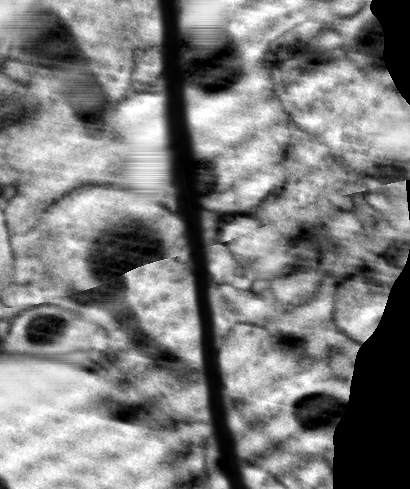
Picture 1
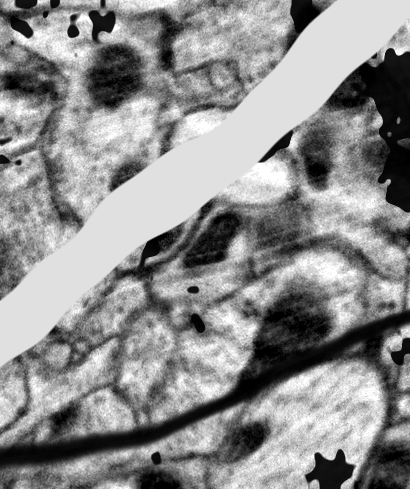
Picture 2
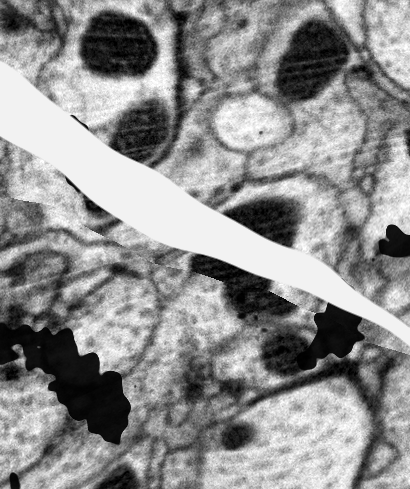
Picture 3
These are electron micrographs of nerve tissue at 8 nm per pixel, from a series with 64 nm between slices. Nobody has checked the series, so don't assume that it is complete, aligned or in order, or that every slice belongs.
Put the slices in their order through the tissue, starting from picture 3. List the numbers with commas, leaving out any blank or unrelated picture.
3, 1, 2

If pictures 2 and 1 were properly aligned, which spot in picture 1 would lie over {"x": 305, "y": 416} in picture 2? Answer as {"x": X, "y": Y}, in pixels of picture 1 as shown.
{"x": 66, "y": 409}

